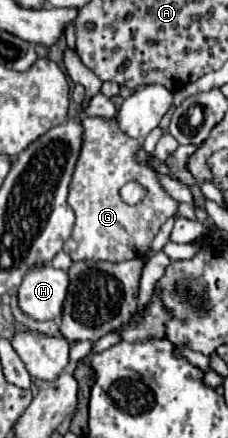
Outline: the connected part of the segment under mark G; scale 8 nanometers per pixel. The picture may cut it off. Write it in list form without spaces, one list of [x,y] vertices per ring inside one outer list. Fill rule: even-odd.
[[[82,117],[82,129],[82,151],[78,155],[68,195],[68,205],[76,213],[76,223],[70,239],[64,243],[64,251],[72,261],[90,259],[116,263],[142,257],[166,219],[178,211],[178,201],[162,191],[158,175],[150,165],[134,159],[134,151],[142,147],[142,141],[130,139],[122,133],[114,119]],[[128,181],[138,181],[146,189],[144,201],[134,207],[126,205],[118,193]]]

